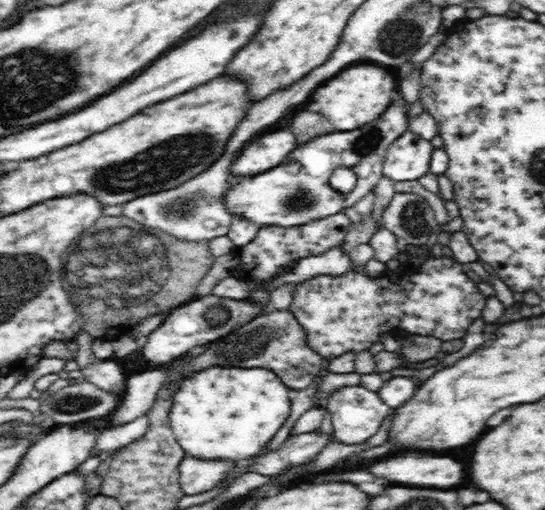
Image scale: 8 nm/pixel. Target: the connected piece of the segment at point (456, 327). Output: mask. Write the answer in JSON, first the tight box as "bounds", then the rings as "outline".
{"bounds":[287,250,487,360],"outline":[[[440,250],[435,256],[424,260],[414,272],[403,269],[403,266],[394,270],[388,269],[387,265],[385,268],[378,276],[370,277],[364,268],[357,270],[350,262],[348,272],[340,276],[318,275],[295,286],[294,297],[287,310],[294,313],[299,325],[307,333],[308,344],[320,357],[332,360],[347,352],[360,354],[368,351],[384,333],[396,336],[414,333],[441,341],[462,339],[468,326],[481,318],[487,298],[478,289],[478,284],[468,276],[464,264],[445,251]]]}

